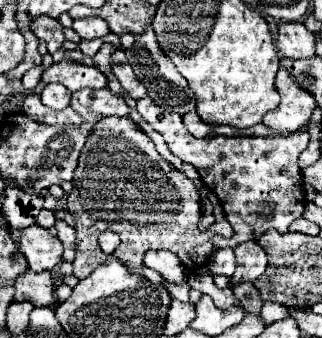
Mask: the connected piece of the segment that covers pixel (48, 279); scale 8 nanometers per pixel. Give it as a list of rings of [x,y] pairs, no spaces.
[[[28,270],[16,280],[16,302],[28,300],[32,306],[58,306],[54,296],[54,280],[50,272],[32,272]]]

